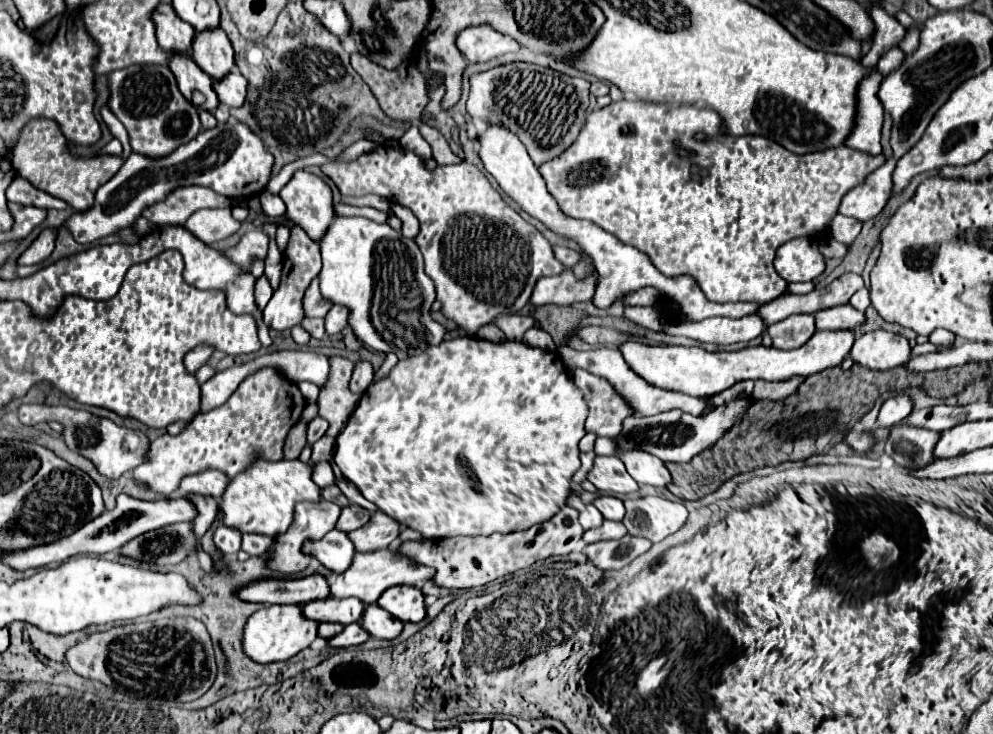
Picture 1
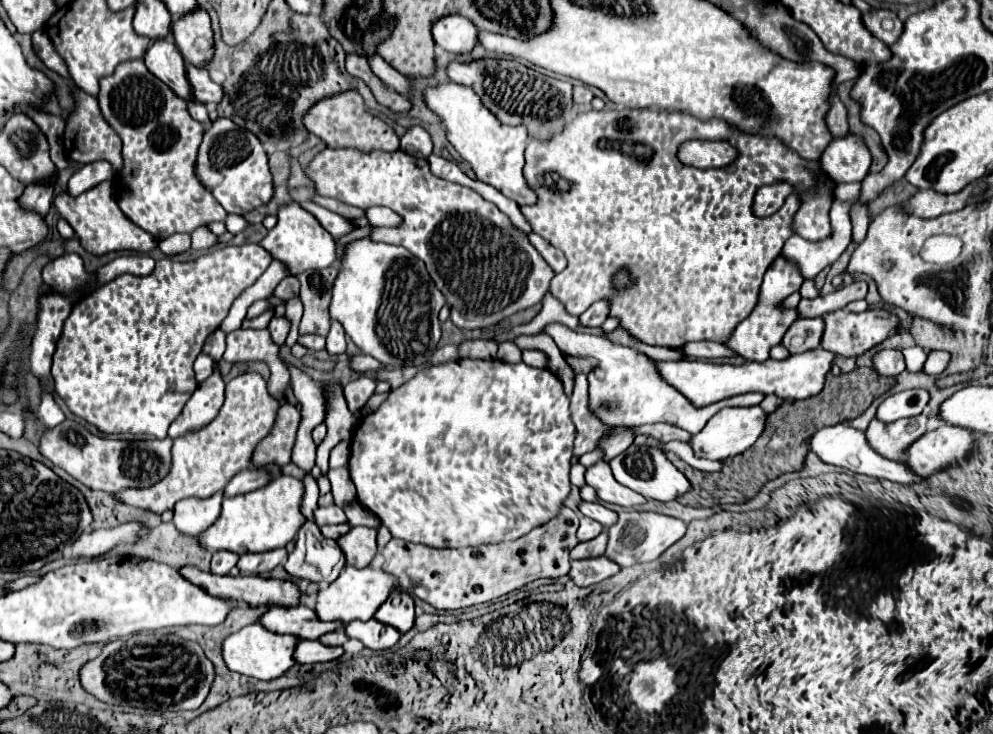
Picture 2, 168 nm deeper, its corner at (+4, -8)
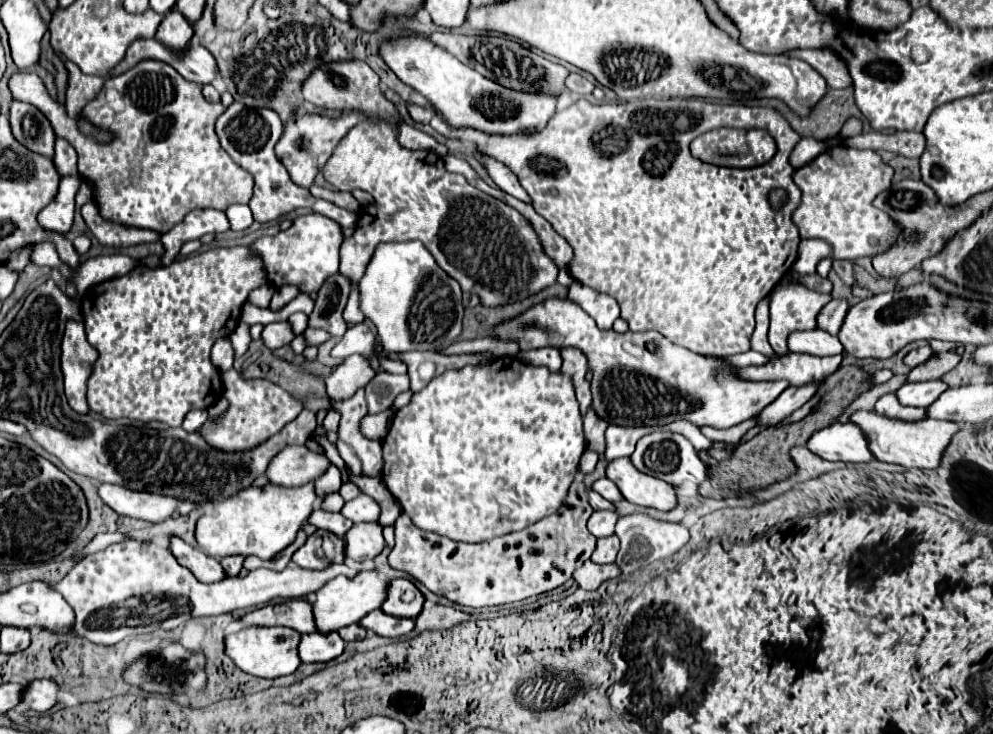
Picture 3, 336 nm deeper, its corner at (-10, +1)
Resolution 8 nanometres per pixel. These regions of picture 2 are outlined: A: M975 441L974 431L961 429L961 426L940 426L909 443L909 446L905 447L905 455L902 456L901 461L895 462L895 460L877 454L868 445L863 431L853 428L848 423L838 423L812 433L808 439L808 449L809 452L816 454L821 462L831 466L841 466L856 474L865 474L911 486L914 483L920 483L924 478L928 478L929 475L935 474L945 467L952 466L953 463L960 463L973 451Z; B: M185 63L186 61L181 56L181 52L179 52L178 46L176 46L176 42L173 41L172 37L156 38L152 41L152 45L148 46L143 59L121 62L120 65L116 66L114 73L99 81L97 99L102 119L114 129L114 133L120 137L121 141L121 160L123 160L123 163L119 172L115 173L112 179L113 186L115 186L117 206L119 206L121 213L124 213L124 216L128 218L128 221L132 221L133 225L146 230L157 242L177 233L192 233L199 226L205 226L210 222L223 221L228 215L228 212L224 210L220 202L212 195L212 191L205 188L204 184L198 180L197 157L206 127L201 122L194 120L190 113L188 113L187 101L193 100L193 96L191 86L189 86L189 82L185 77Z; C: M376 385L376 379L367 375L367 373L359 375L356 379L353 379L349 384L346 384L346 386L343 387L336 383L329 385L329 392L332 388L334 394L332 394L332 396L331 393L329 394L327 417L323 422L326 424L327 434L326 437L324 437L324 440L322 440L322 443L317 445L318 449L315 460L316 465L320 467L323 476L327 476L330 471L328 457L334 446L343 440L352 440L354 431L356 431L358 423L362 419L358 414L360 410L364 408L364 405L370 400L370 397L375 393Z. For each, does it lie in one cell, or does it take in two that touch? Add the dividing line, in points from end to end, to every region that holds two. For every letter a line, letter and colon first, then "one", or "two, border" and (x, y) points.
A: two, border (900, 463), (903, 463), (922, 479)
B: two, border (143, 58), (143, 63), (149, 71), (161, 79), (174, 92), (187, 100)
C: two, border (343, 387), (342, 395), (347, 407), (357, 414)

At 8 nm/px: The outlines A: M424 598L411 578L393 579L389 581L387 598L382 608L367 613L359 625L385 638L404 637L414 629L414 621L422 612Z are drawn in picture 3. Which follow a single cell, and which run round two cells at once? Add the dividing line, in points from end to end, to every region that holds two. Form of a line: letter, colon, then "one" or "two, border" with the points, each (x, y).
A: two, border (380, 609), (394, 616), (414, 619)

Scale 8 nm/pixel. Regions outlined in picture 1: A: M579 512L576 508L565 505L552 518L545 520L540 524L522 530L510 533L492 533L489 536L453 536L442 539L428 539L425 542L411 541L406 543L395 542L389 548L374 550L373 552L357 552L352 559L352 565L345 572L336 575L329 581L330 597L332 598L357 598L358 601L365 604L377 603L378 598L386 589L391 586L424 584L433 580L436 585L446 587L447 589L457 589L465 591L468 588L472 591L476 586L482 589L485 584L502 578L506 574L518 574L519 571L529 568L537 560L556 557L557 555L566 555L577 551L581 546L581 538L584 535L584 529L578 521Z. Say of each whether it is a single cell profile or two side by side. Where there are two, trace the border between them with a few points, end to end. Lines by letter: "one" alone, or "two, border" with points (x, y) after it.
A: two, border (389, 548), (394, 548), (406, 554), (412, 560), (433, 568), (435, 570), (433, 579)

